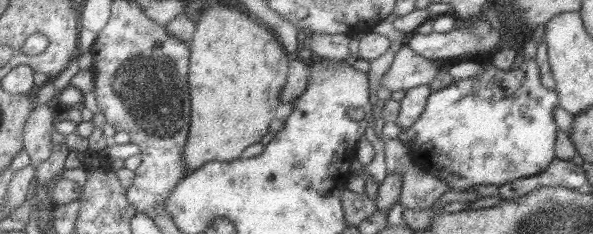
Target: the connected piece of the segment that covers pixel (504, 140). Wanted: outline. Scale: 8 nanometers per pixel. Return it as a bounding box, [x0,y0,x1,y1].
[397,59,558,191]

